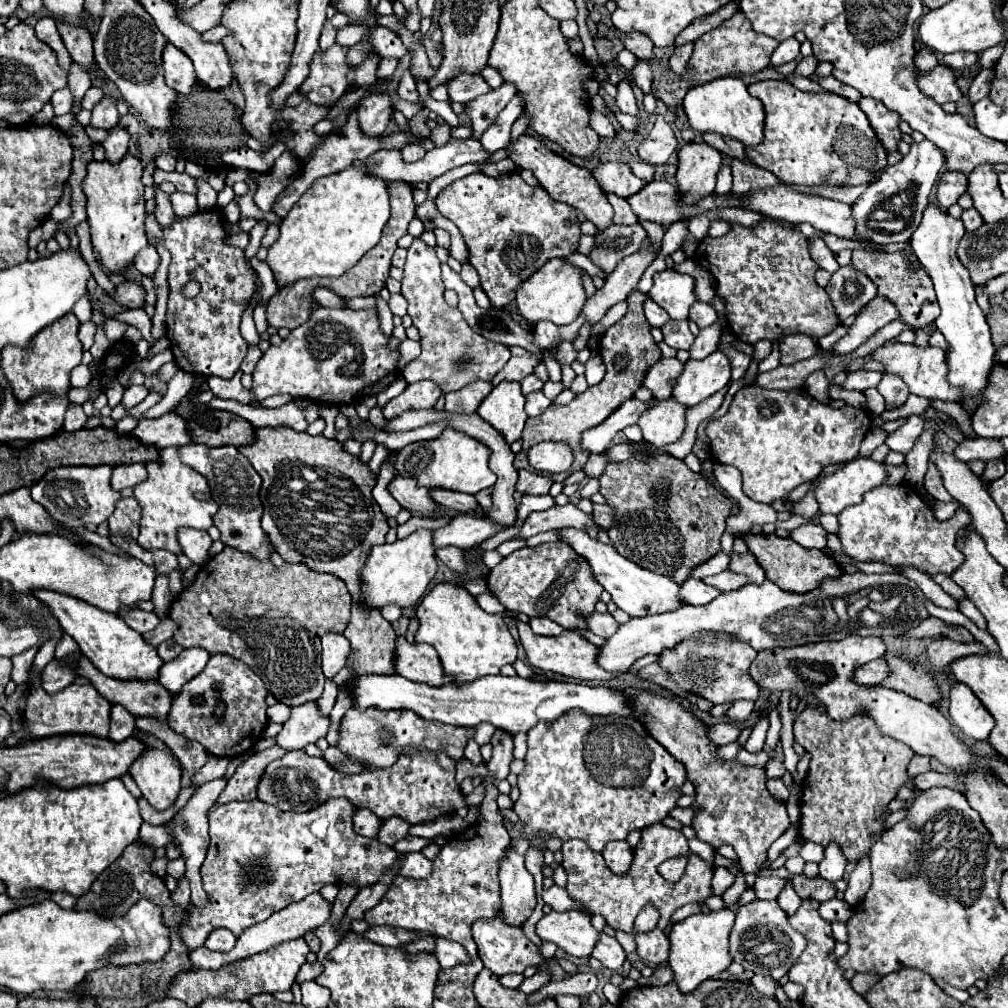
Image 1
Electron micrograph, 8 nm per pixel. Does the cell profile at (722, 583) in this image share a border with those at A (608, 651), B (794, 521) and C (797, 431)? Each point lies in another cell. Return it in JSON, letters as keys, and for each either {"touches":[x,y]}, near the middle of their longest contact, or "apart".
{"A":{"touches":[735,589]},"B":"apart","C":"apart"}

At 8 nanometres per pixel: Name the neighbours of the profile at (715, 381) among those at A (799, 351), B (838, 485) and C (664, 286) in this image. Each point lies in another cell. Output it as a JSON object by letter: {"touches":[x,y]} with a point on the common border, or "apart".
{"A":"apart","B":"apart","C":"apart"}

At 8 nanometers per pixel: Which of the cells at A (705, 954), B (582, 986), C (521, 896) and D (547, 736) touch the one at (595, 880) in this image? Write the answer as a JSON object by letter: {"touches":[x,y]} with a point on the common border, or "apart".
{"A":{"touches":[669,947]},"B":"apart","C":"apart","D":{"touches":[586,843]}}

